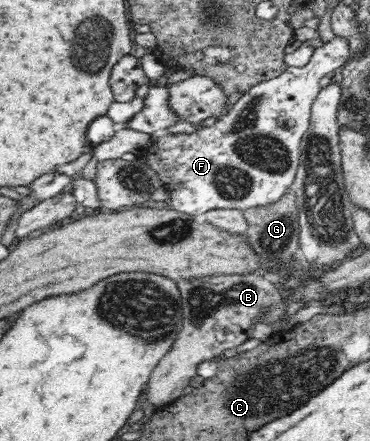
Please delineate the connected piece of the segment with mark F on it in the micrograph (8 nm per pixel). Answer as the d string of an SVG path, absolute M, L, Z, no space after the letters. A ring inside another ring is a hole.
M335 35L333 40L314 49L307 65L301 68L288 66L277 77L270 77L251 86L251 89L230 107L229 113L210 126L196 129L191 135L155 136L151 145L140 156L158 174L163 187L167 187L173 209L201 219L211 209L240 209L249 212L254 208L275 204L289 188L292 188L296 180L300 146L311 122L313 101L322 88L319 80L329 73L332 74L337 67L347 65L350 53L348 41Z

